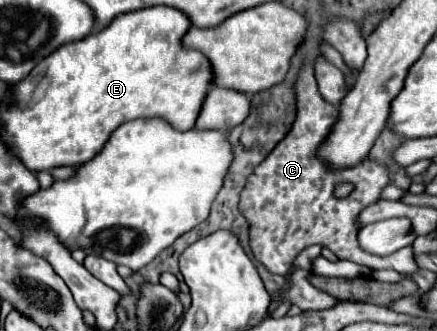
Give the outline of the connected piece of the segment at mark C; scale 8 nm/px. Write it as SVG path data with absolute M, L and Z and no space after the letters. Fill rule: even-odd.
M309 64L303 66L295 90L297 120L279 146L275 146L275 150L247 178L247 184L241 192L239 210L249 220L249 238L255 258L263 262L269 272L285 276L291 268L291 262L303 248L319 244L329 248L339 260L351 260L373 270L393 268L397 272L417 272L419 266L413 258L411 246L405 246L389 256L375 256L359 246L357 218L363 208L381 200L381 192L389 184L389 172L385 166L379 166L369 158L347 170L327 168L327 164L317 156L317 150L323 144L323 138L327 138L331 132L331 126L335 126L339 108L321 98L313 68ZM343 180L355 184L355 192L343 200L337 200L333 196L333 188Z

